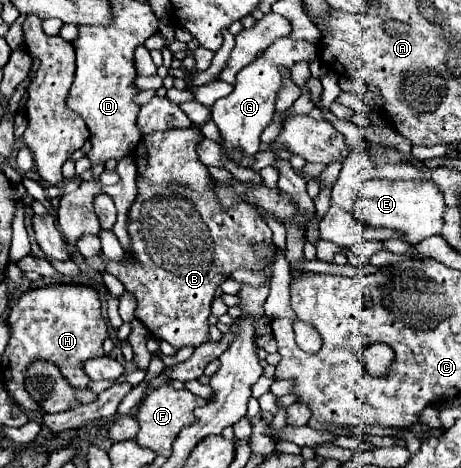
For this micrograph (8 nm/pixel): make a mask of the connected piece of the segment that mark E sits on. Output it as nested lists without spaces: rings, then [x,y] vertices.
[[[373,178],[365,182],[365,188],[355,202],[355,218],[369,226],[391,228],[401,234],[401,240],[407,244],[419,244],[429,236],[437,236],[443,230],[443,194],[431,182],[411,182],[411,180],[385,180]]]

